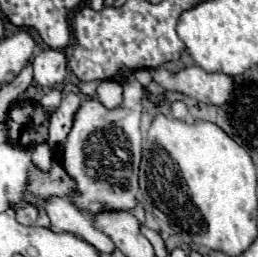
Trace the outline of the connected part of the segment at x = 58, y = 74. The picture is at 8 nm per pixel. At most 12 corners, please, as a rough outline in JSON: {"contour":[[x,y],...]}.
{"contour":[[46,49],[32,59],[34,81],[54,87],[66,77],[62,51]]}

